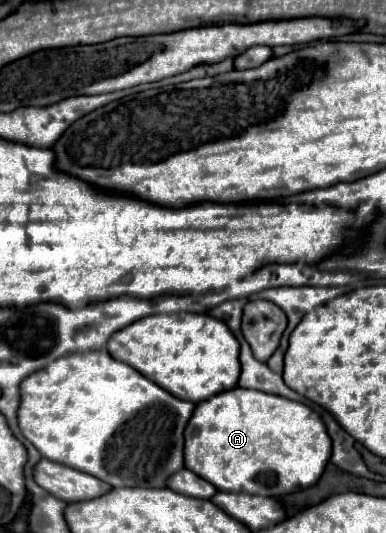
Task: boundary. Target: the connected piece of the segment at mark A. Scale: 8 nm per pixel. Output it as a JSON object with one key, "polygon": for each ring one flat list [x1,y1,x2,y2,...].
{"polygon":[[235,387,229,391,223,391,215,397,209,397,201,403,197,403,191,421,187,421,187,429,185,429,185,467,191,469,195,475,203,477,205,481,211,481,211,485,215,485,215,489,219,491,231,491,231,493,255,493,255,495,265,495,265,497,279,497,279,495,287,495,293,491,301,491,307,489,311,485,315,485,327,465,331,457,331,439,327,435,327,429,321,421,321,417,307,405,291,401,291,399,283,399,279,395,271,395,271,393,263,393,263,391,255,391,255,389,243,389,243,387]]}

